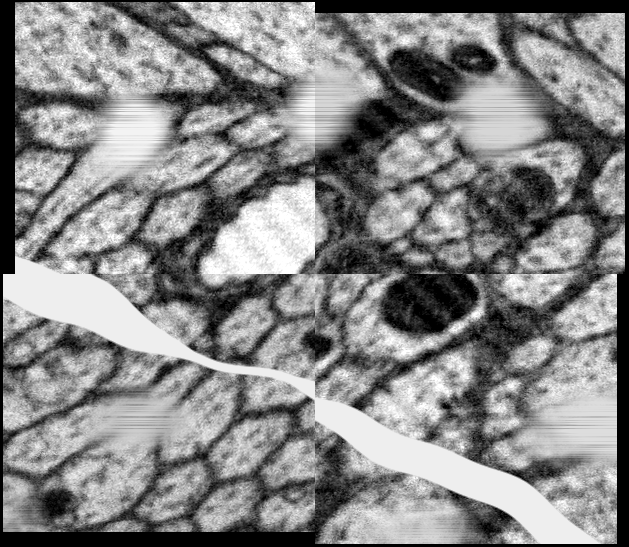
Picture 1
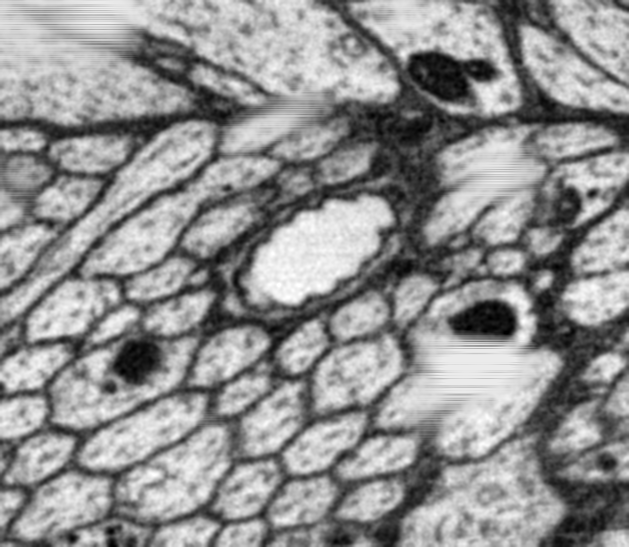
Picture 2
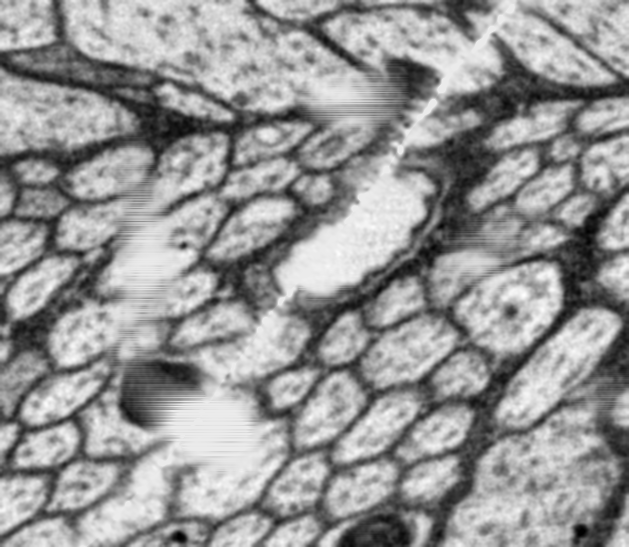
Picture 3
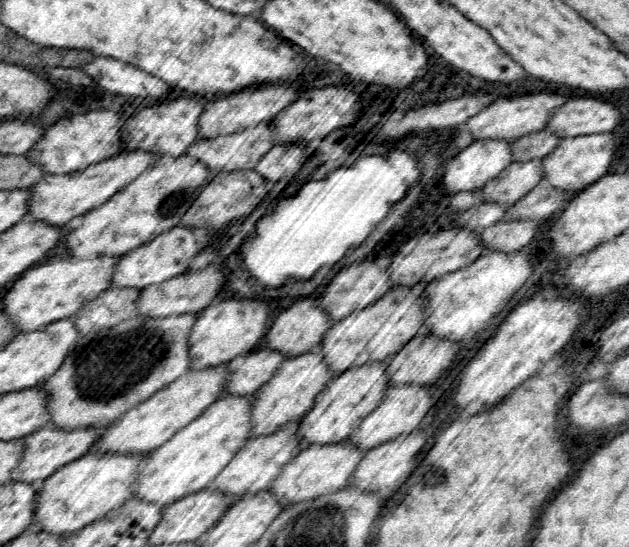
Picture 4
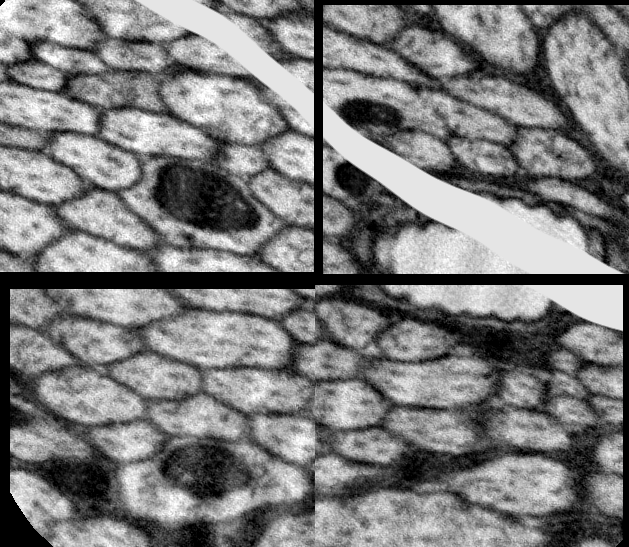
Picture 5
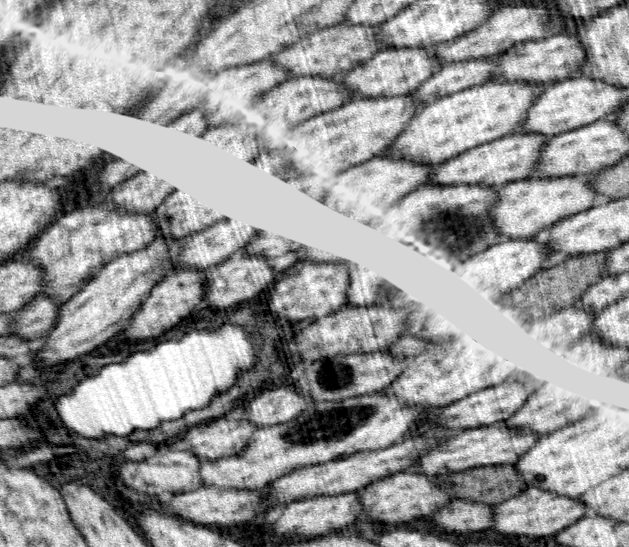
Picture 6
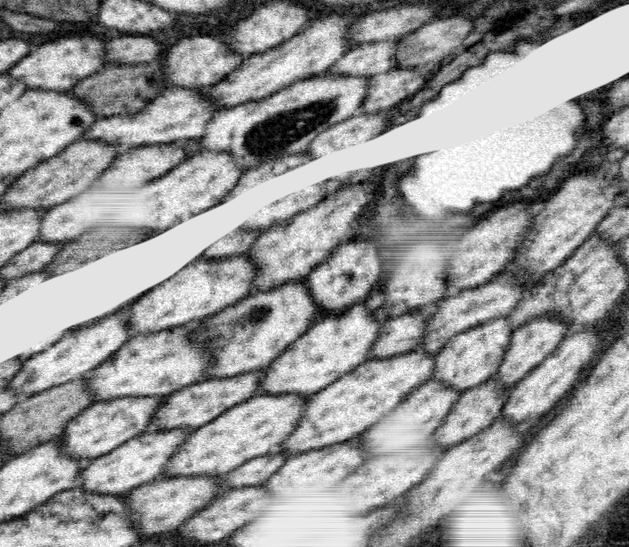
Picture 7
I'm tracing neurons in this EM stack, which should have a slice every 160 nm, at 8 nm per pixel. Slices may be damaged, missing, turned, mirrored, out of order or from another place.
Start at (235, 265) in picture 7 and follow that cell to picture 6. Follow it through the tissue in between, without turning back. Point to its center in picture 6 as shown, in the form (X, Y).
(506, 264)

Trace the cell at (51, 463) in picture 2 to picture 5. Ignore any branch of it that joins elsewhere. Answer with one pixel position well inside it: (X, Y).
(102, 214)

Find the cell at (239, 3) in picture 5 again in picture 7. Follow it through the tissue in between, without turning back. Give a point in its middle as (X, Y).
(179, 114)

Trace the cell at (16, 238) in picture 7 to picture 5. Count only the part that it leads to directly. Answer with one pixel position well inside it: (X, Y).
(33, 12)

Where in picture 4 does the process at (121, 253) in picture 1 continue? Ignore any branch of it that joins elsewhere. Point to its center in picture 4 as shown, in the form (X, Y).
(157, 262)

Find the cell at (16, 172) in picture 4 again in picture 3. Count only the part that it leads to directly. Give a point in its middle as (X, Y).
(39, 205)

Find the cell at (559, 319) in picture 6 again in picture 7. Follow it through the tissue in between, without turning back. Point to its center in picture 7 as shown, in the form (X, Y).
(62, 224)

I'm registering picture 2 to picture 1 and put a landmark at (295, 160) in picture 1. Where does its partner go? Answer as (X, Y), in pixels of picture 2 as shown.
(306, 197)

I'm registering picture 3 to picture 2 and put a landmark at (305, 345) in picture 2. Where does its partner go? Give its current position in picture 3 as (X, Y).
(325, 354)

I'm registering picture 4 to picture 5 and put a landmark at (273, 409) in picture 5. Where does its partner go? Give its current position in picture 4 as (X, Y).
(315, 444)

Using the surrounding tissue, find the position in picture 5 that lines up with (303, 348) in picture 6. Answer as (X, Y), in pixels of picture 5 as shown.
(375, 221)

